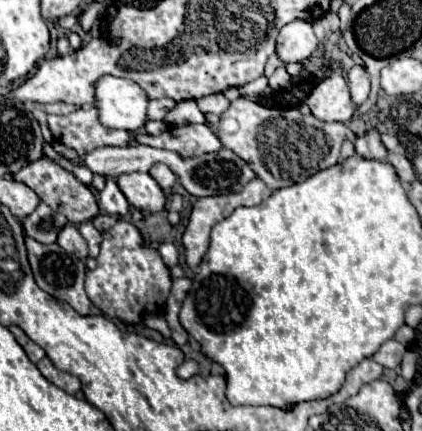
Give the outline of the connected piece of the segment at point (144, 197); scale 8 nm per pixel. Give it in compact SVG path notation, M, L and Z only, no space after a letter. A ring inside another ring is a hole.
M125 173L119 175L117 185L131 207L139 209L141 213L155 213L163 211L165 195L157 181L149 173Z

